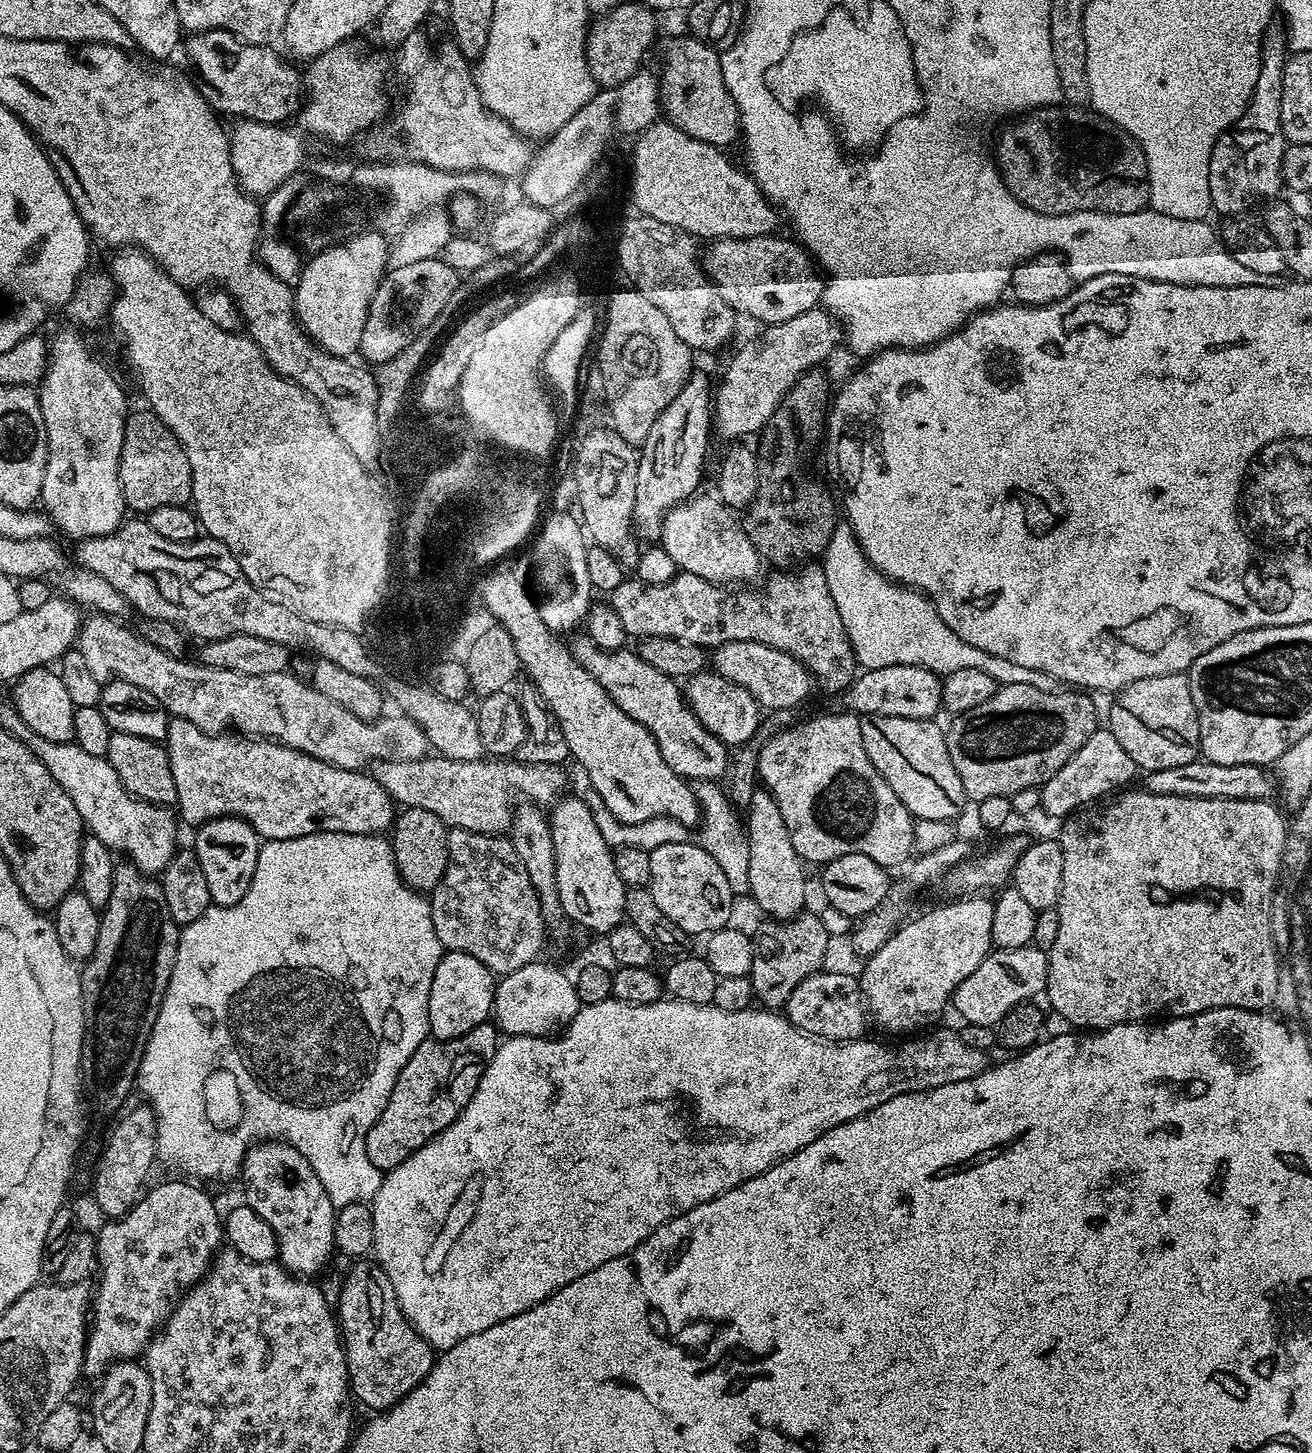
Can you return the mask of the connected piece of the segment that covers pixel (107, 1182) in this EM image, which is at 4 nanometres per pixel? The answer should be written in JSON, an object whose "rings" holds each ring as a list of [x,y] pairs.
{"rings":[[[151,1106],[130,1109],[113,1126],[112,1133],[104,1144],[104,1153],[100,1156],[100,1165],[96,1168],[96,1181],[92,1184],[96,1204],[108,1215],[108,1218],[122,1217],[131,1210],[132,1205],[145,1191],[149,1183],[148,1171],[151,1170],[152,1163],[155,1165],[157,1160],[154,1110]]]}

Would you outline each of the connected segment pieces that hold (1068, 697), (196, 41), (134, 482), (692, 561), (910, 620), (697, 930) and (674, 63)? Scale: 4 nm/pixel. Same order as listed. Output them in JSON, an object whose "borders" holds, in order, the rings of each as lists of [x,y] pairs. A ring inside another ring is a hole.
{"borders":[[[[1005,684],[997,687],[994,698],[982,702],[982,706],[974,706],[974,710],[964,712],[951,721],[952,725],[947,725],[950,762],[954,762],[958,778],[962,778],[964,794],[969,801],[979,802],[999,796],[1012,797],[1028,787],[1040,788],[1085,746],[1087,739],[1098,729],[1094,702],[1091,695],[1083,691],[1064,691],[1068,692],[1047,692],[1034,690],[1034,686]]],[[[221,28],[189,35],[187,40],[188,56],[200,75],[199,83],[209,93],[212,91],[216,95],[207,97],[213,112],[221,117],[232,116],[231,118],[253,120],[259,124],[283,125],[287,121],[284,119],[292,111],[292,115],[297,111],[296,95],[299,92],[301,95],[302,92],[301,73],[280,64],[275,47],[246,44],[234,33]]],[[[151,410],[127,417],[122,434],[120,481],[124,503],[133,513],[147,514],[158,506],[184,506],[192,499],[190,458],[178,438]]],[[[693,497],[669,509],[661,528],[660,546],[683,572],[698,574],[712,583],[750,582],[757,578],[764,562],[735,517],[731,508],[717,497]]],[[[837,523],[823,554],[822,567],[826,586],[830,586],[830,598],[834,598],[838,614],[842,614],[842,626],[846,626],[861,669],[920,666],[936,672],[941,678],[954,670],[980,670],[980,660],[986,650],[962,642],[962,638],[942,622],[935,604],[923,592],[883,576],[868,561],[851,523]]],[[[670,842],[651,849],[651,853],[647,889],[654,894],[654,902],[658,902],[670,922],[682,926],[692,938],[729,927],[734,893],[726,874],[722,874],[722,866],[714,862],[706,849],[696,842]]],[[[684,35],[668,36],[660,44],[662,70],[659,69],[661,113],[667,123],[690,137],[719,148],[727,148],[740,136],[740,115],[724,88],[719,51]]]]}

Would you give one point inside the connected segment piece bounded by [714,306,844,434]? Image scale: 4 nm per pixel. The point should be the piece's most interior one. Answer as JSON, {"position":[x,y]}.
{"position":[761,373]}

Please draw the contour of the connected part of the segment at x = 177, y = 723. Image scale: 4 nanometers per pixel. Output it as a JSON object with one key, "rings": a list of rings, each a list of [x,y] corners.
{"rings":[[[172,718],[168,722],[166,747],[170,774],[174,774],[179,819],[193,826],[224,817],[239,817],[253,828],[261,841],[293,840],[315,832],[375,836],[387,833],[398,815],[392,797],[367,771],[339,768],[274,740],[203,732],[194,726],[194,722]]]}

